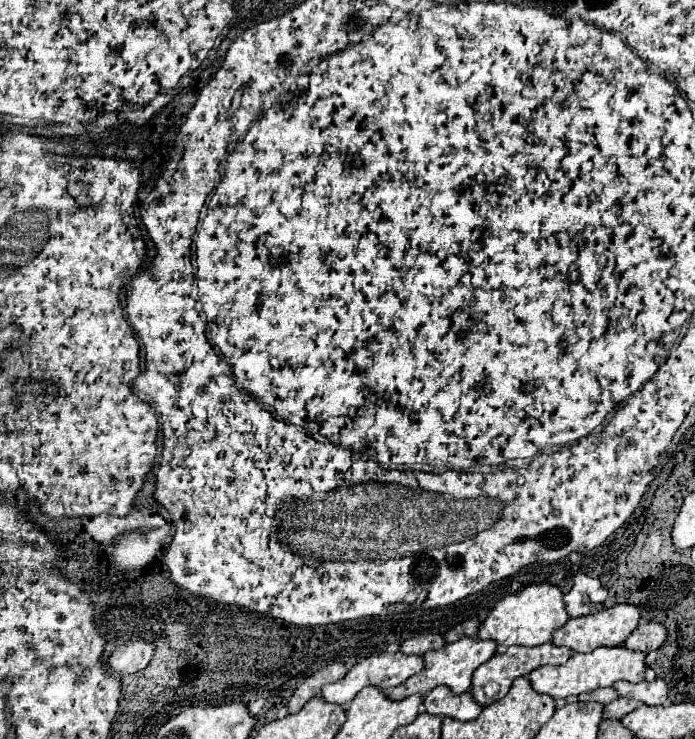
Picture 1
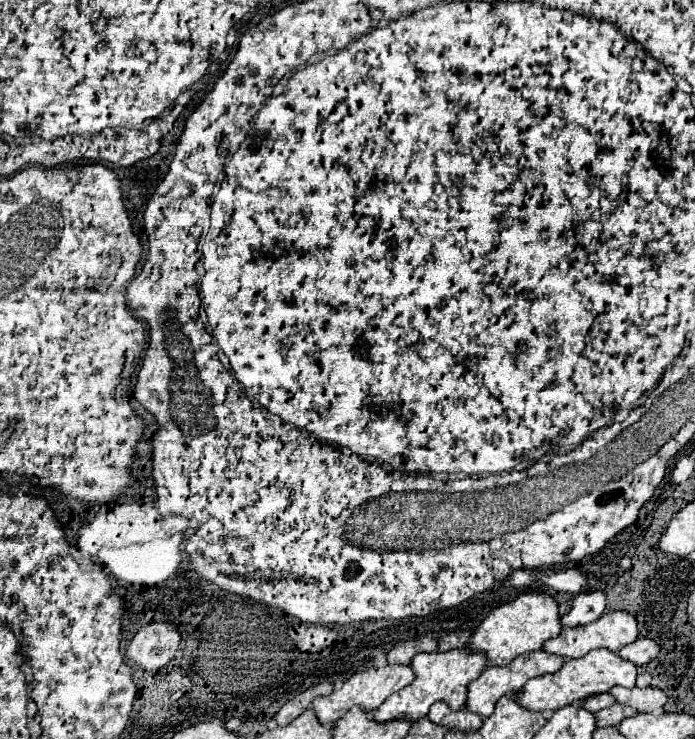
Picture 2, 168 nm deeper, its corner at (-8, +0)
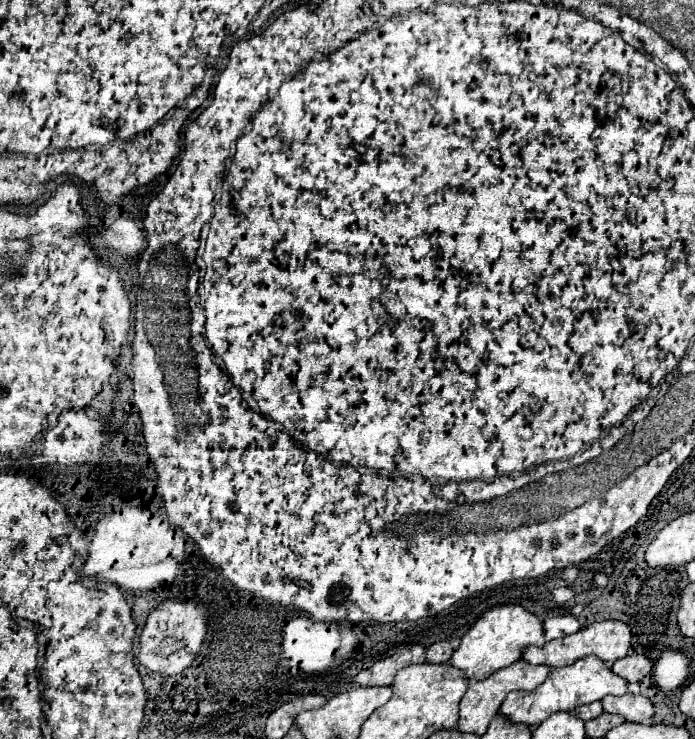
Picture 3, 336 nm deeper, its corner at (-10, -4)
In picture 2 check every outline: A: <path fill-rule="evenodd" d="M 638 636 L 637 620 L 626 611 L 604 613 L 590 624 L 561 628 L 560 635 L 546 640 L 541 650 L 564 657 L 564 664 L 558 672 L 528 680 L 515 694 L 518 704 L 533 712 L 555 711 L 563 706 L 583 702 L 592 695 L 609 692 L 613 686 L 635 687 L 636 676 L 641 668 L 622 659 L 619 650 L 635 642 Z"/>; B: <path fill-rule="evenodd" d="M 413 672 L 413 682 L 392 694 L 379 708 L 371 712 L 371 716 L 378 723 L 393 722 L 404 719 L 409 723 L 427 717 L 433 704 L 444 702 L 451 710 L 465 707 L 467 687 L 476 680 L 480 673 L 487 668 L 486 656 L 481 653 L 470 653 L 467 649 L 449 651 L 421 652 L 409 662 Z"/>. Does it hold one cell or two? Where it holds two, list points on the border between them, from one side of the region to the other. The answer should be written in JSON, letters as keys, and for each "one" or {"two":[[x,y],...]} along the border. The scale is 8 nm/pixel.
{"A":{"two":[[618,653],[605,647],[600,647],[592,649],[580,657],[565,659]]},"B":"one"}

